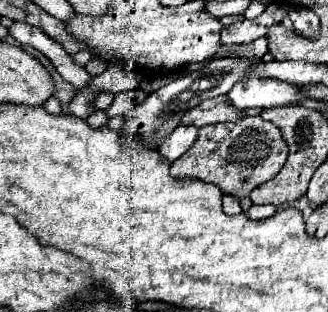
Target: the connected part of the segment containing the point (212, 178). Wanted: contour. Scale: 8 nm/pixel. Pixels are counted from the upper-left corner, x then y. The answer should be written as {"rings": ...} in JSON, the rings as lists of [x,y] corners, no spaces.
{"rings":[[[245,117],[237,123],[219,123],[199,129],[195,145],[171,163],[171,175],[175,179],[199,179],[203,183],[219,185],[225,195],[249,197],[255,187],[273,179],[285,161],[287,143],[283,139],[281,151],[281,131],[261,117]]]}

